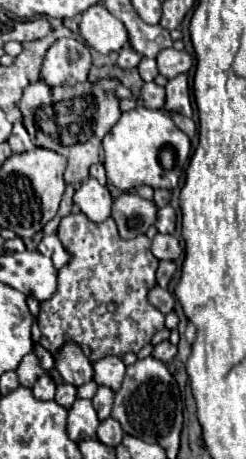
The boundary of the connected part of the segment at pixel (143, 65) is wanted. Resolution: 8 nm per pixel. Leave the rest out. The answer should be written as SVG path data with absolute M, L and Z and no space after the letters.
M142 59L140 65L138 65L138 71L140 71L140 77L144 81L154 81L154 77L158 75L158 69L156 69L156 59Z

